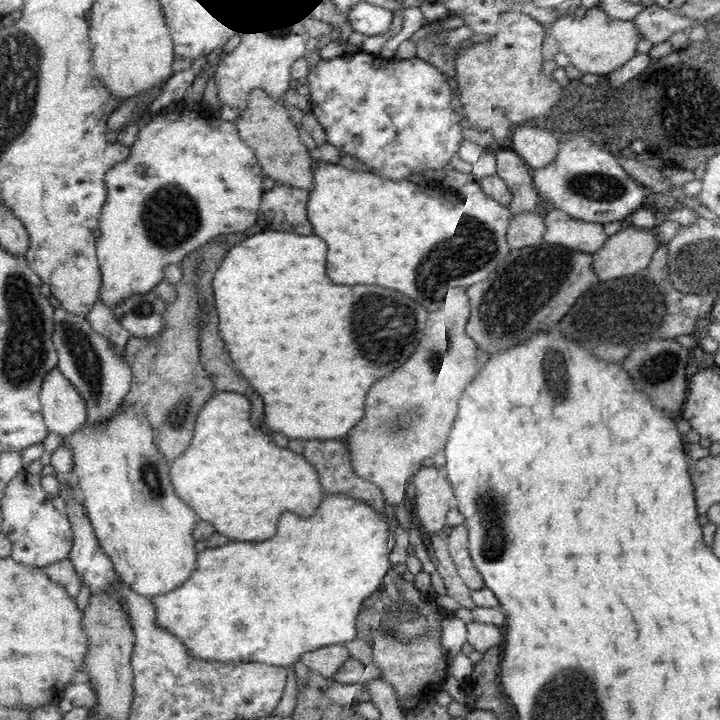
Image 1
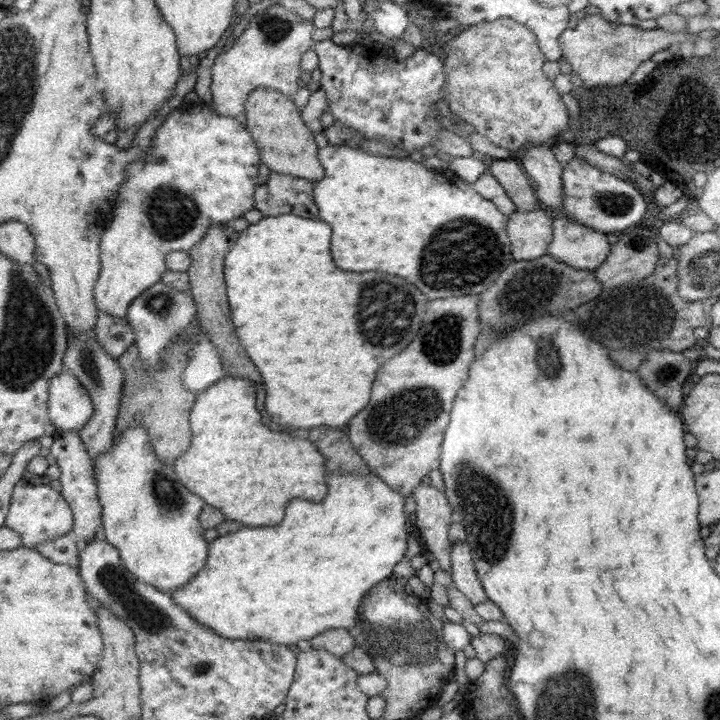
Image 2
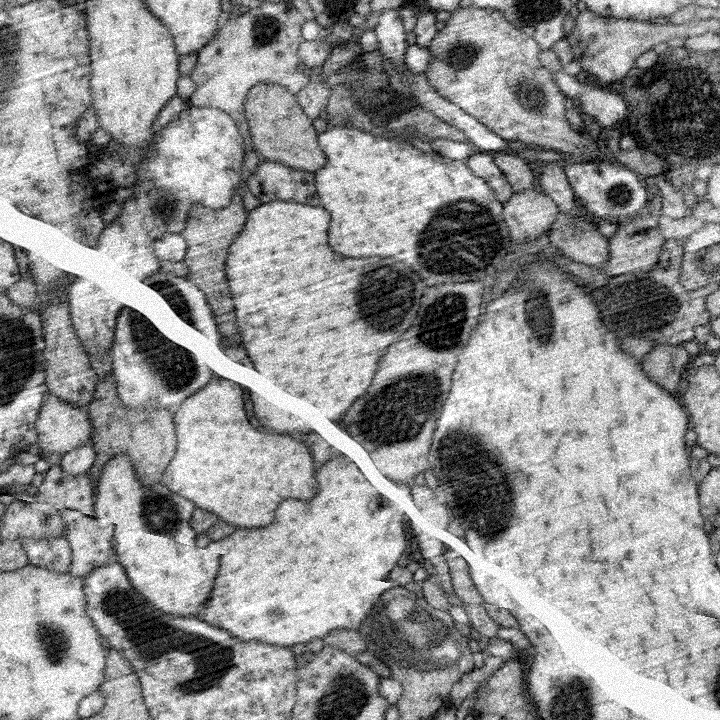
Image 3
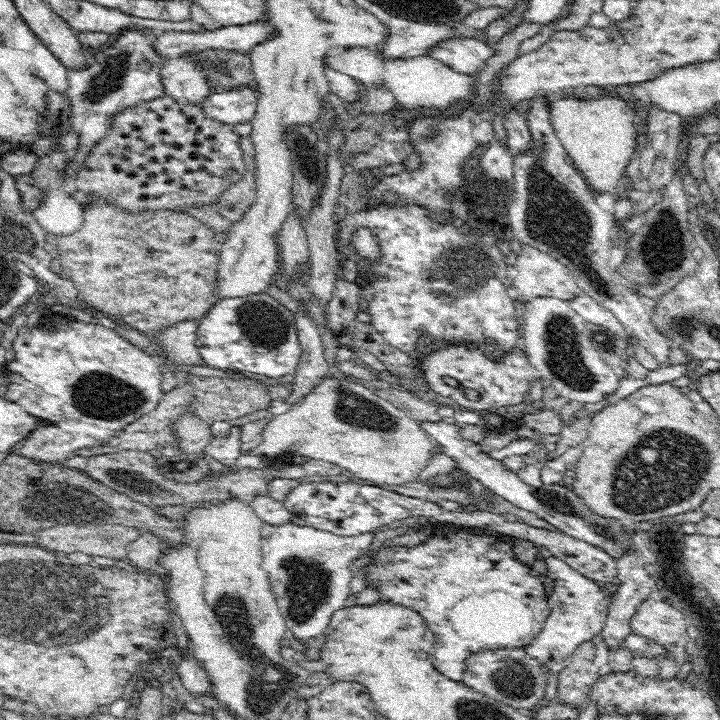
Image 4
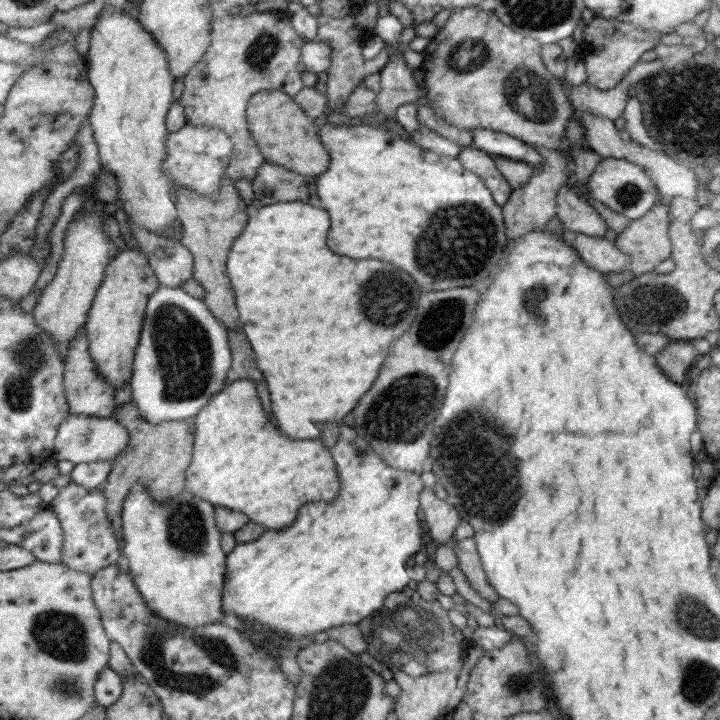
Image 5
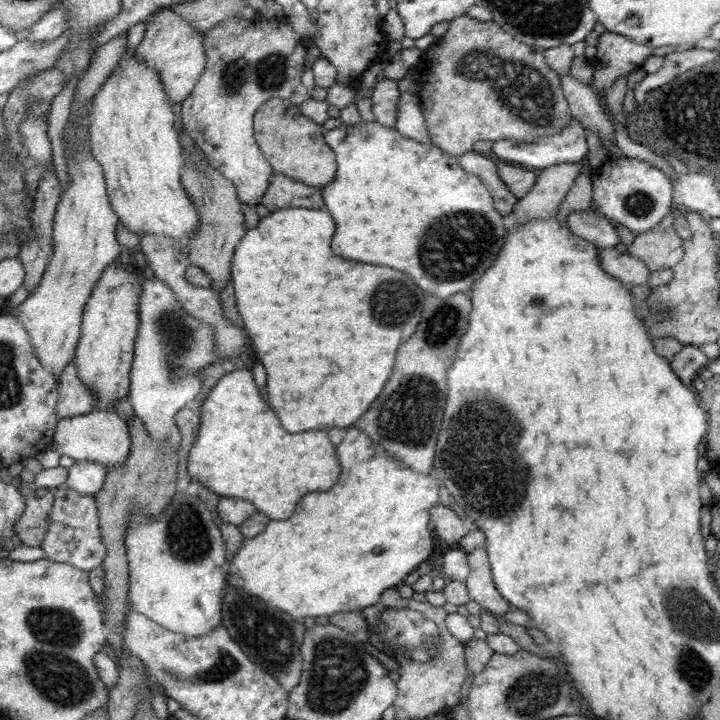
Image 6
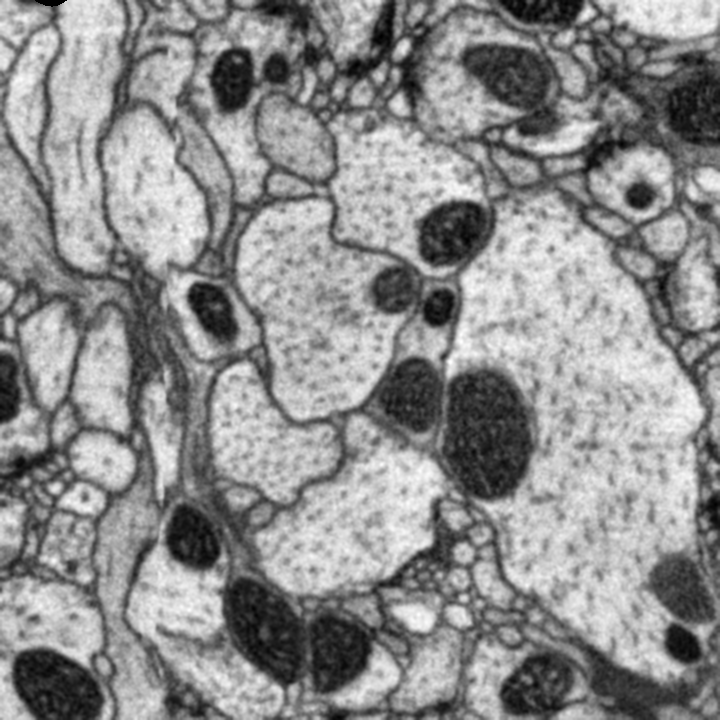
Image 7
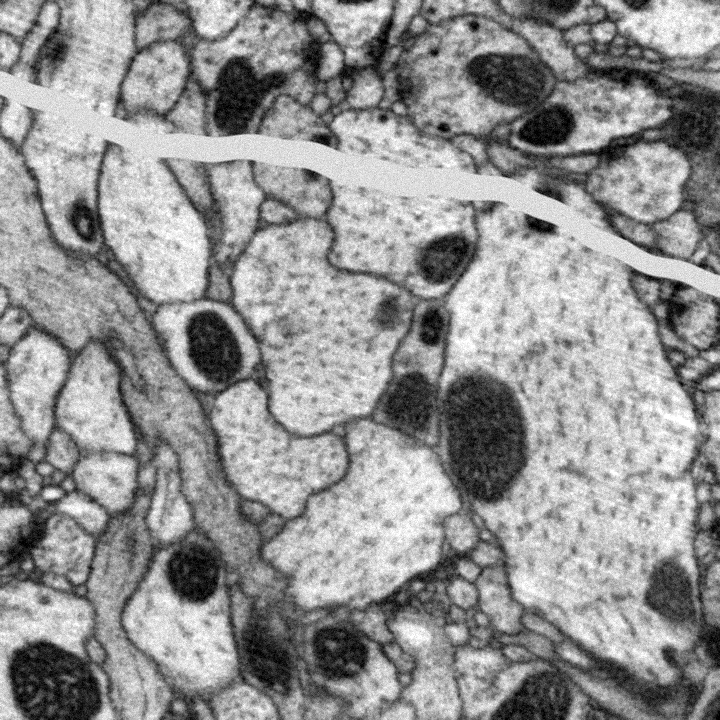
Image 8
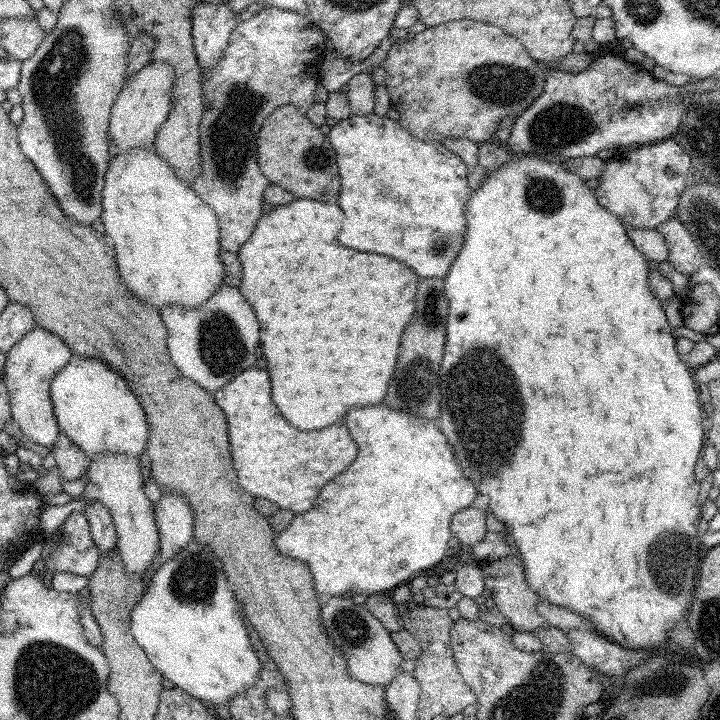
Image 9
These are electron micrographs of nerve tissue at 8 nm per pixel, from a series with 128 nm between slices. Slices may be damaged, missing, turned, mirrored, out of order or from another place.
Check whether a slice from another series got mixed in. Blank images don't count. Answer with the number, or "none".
4

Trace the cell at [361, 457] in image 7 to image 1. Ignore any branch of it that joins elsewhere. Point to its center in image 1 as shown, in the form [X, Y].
[268, 603]

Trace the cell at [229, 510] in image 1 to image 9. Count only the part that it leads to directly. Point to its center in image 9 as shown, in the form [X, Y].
[288, 467]

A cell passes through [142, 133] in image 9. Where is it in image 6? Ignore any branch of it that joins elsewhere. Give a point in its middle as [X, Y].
[175, 49]

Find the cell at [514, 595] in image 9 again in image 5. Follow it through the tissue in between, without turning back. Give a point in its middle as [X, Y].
[469, 560]

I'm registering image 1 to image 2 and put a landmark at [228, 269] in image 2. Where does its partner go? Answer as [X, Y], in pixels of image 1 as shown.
[225, 280]

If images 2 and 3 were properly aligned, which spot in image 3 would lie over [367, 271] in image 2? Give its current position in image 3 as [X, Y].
[365, 259]

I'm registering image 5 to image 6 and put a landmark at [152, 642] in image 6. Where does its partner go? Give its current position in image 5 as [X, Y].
[156, 650]

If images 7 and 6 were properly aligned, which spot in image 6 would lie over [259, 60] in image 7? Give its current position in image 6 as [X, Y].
[260, 70]

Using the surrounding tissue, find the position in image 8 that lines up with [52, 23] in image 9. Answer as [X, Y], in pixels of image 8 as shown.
[55, 13]

